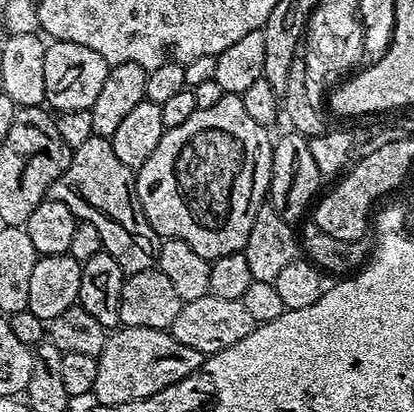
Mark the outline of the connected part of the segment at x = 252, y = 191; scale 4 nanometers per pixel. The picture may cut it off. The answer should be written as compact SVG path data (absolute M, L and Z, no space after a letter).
M222 94L211 109L197 109L187 121L183 121L183 125L166 129L151 157L147 157L147 161L135 171L137 201L151 229L155 229L162 240L187 241L199 257L210 261L227 257L227 253L244 251L255 213L259 213L269 195L274 144L269 134L267 128L247 113L240 95L226 94Z

